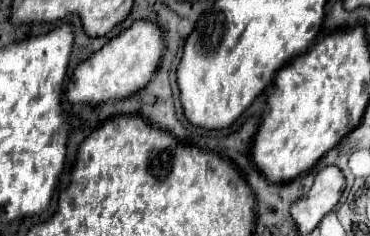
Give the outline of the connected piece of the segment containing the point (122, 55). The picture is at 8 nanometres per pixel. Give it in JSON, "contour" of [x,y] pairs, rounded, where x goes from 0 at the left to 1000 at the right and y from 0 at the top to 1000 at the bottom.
{"contour":[[[365,89],[349,123],[289,174],[268,216],[241,233],[230,258],[208,275],[181,360],[181,428],[192,445],[246,436],[273,445],[289,428],[322,428],[354,411],[376,377],[386,377],[414,301],[430,284],[430,250],[441,233],[441,123],[414,89]]]}

